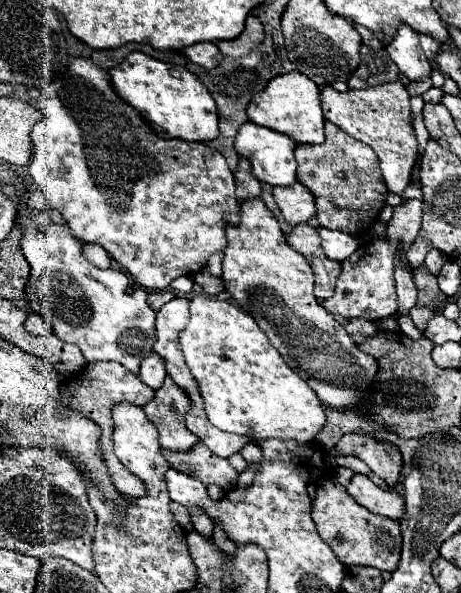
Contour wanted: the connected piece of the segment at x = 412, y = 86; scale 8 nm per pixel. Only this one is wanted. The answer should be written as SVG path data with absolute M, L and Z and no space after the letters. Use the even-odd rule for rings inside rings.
M426 77L426 79L420 79L420 81L410 81L406 89L410 91L410 95L422 95L430 87L432 87L432 79Z

